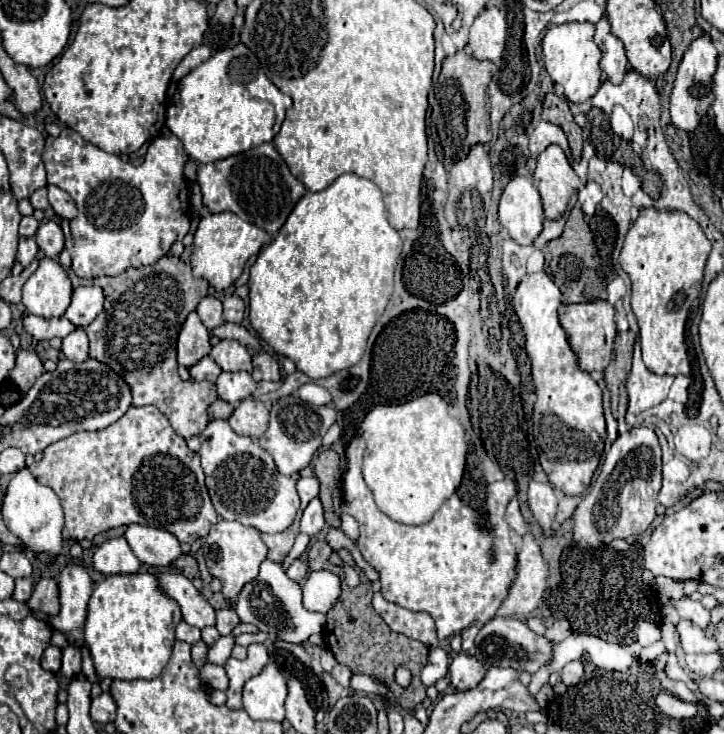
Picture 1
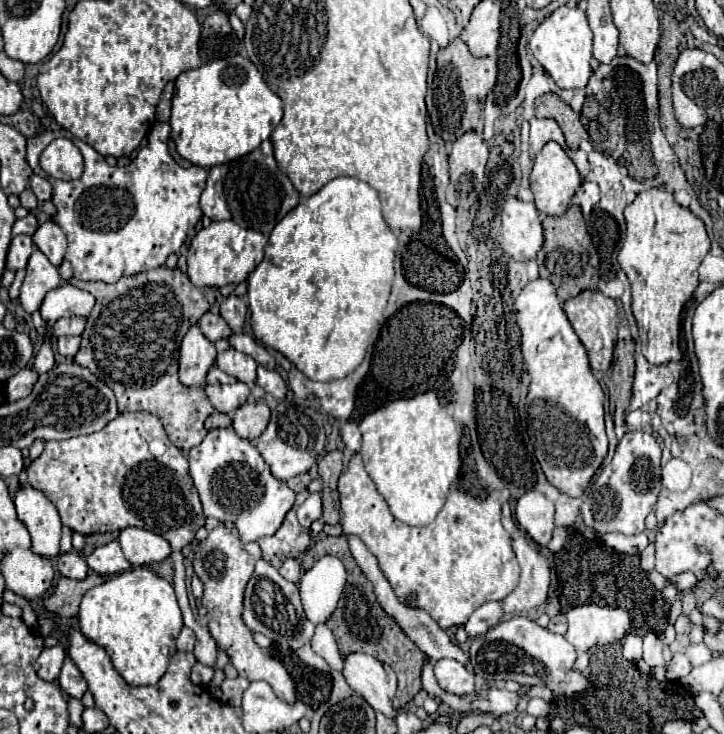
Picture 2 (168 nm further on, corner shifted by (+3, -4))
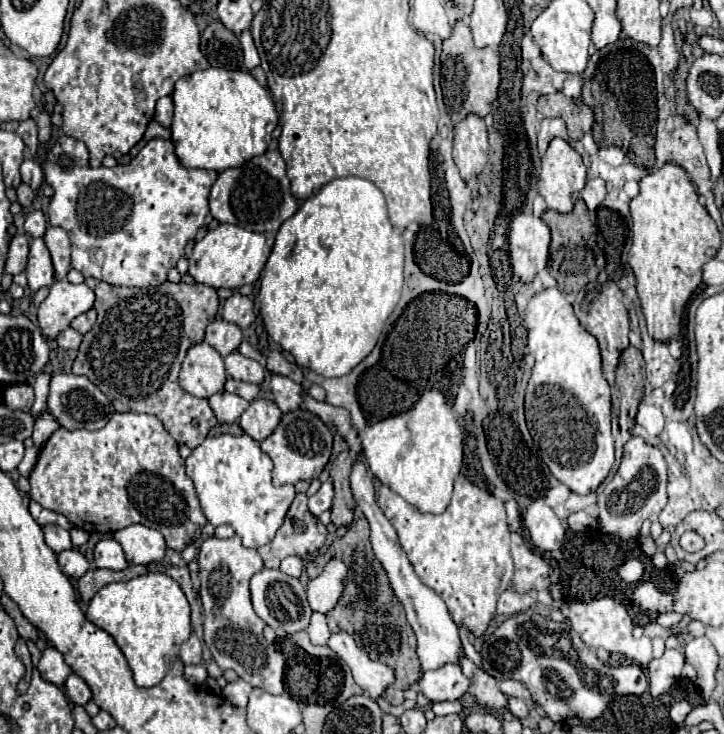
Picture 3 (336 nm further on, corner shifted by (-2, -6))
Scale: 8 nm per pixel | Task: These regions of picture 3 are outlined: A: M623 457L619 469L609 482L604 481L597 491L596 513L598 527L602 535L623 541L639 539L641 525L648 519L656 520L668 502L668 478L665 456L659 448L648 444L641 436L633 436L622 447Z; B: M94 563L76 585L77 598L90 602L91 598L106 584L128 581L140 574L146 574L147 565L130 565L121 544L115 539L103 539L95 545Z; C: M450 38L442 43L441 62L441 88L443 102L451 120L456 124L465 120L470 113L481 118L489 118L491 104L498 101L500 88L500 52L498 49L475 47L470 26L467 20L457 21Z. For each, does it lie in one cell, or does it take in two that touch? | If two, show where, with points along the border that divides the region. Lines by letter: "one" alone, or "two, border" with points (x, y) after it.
A: one
B: two, border (129, 564), (127, 567), (119, 570), (93, 566)
C: one

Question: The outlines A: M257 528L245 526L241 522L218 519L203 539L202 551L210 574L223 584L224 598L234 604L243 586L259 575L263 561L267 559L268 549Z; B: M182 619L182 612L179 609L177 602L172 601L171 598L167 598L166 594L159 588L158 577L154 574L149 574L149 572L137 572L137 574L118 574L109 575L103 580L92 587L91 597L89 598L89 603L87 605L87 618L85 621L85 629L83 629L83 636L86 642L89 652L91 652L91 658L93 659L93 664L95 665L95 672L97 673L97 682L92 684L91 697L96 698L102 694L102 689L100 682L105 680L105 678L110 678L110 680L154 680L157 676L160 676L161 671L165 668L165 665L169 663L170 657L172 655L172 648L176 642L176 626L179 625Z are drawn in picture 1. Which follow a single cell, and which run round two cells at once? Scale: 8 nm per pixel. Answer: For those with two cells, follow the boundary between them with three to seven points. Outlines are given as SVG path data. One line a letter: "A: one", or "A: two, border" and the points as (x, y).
A: one
B: one

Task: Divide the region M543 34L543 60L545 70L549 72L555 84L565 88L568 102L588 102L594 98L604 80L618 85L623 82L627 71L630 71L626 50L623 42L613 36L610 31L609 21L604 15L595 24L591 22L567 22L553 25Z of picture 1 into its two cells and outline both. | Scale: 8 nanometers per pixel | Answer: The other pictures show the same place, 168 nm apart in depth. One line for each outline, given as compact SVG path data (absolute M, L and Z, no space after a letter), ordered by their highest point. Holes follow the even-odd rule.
M605 15L594 25L594 42L603 53L600 62L603 78L612 84L621 84L627 71L631 70L623 42L611 34L609 21Z
M567 22L553 25L552 28L549 26L546 31L543 34L545 70L555 84L561 84L565 88L564 95L568 102L588 102L590 98L594 98L604 79L600 65L603 53L594 42L595 25L591 22Z

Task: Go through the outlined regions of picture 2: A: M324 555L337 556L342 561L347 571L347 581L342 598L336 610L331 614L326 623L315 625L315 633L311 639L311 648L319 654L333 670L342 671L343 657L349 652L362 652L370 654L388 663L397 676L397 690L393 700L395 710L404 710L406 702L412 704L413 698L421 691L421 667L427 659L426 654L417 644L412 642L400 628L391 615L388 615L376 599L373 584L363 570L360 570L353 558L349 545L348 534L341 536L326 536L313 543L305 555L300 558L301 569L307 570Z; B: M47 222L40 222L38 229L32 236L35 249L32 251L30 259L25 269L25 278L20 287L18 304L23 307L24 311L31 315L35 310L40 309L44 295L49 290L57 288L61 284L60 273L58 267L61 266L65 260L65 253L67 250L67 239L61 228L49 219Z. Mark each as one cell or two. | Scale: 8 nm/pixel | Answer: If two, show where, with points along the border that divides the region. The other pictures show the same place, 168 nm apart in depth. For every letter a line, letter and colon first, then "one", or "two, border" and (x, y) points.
A: two, border (326, 623), (325, 625), (334, 636), (338, 651), (343, 656)
B: two, border (35, 247), (46, 257), (57, 267)

